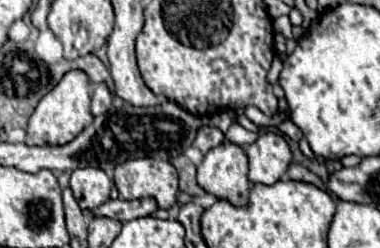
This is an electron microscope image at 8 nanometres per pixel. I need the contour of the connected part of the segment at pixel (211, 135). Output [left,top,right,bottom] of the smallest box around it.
[193,125,225,155]

